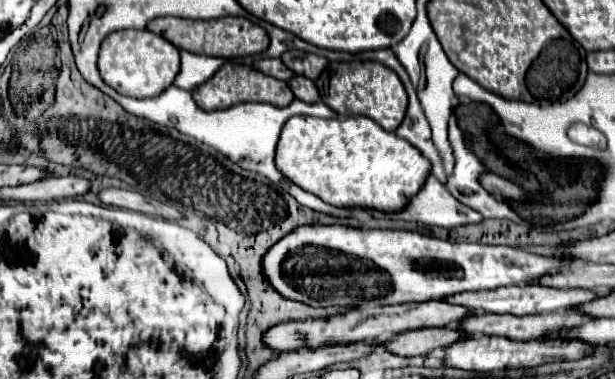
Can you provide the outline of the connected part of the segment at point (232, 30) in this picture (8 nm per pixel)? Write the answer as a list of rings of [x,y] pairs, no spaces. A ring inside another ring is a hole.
[[[157,17],[147,25],[147,29],[151,29],[155,35],[161,35],[163,39],[169,39],[179,49],[185,49],[191,53],[201,53],[201,55],[223,57],[223,59],[259,55],[269,47],[267,31],[263,27],[251,23],[245,17],[223,17],[223,19],[211,19],[211,21],[195,21],[195,19],[181,19],[181,17]]]

